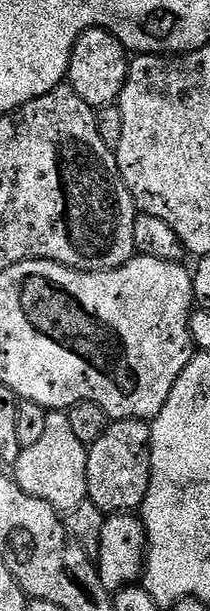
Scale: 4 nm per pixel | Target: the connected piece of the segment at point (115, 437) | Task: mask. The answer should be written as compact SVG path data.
M118 419L88 447L86 481L87 502L98 505L106 517L124 512L136 513L143 508L152 476L152 429L143 419Z

